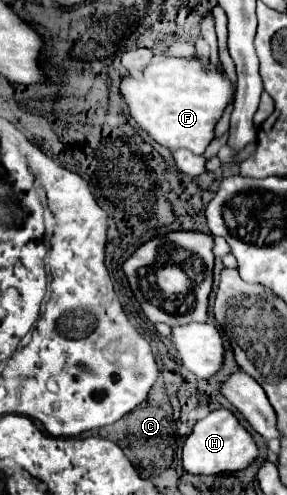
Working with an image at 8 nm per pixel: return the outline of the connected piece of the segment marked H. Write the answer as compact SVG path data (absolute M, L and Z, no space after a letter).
M216 409L200 419L184 441L182 465L192 475L216 475L224 471L240 471L258 457L258 447L250 433L238 423L232 411Z

